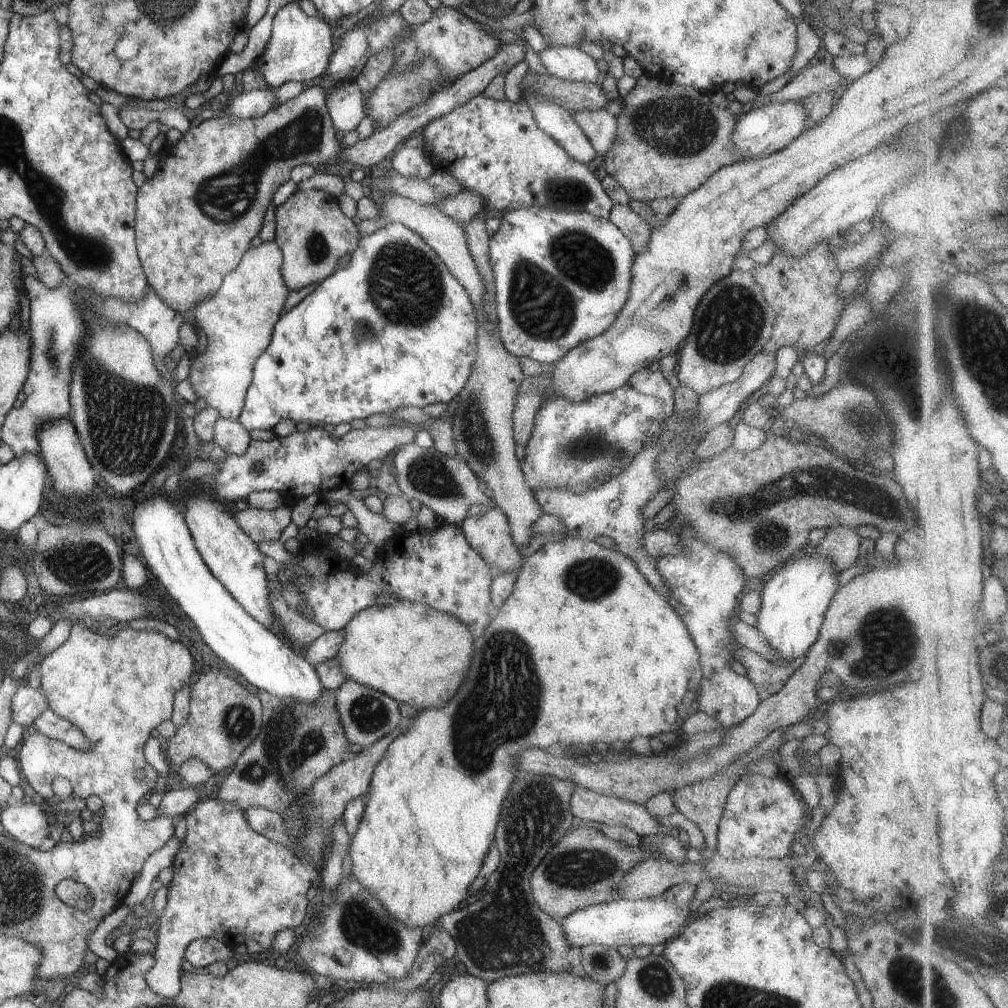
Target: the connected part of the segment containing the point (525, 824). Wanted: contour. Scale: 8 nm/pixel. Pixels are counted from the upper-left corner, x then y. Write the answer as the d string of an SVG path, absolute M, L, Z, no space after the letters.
M527 773L517 776L507 789L494 830L492 845L497 846L501 862L484 884L487 886L487 892L479 900L467 901L446 914L445 930L454 938L456 946L454 959L465 966L465 972L468 975L481 977L485 982L490 983L509 975L541 971L555 971L556 973L571 971L564 958L571 946L563 938L559 920L540 911L537 903L534 903L530 891L530 876L549 848L576 824L577 821L570 813L569 806L570 796L575 788L577 786L572 780Z

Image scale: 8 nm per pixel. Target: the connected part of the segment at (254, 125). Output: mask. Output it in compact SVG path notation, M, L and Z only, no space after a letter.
M307 85L298 96L285 100L281 104L277 103L269 108L263 116L252 119L240 119L235 117L219 116L215 114L205 114L193 123L182 135L176 135L175 142L166 144L159 153L159 162L153 176L145 179L141 186L137 187L136 207L134 210L134 239L136 253L140 260L143 274L148 286L156 292L166 305L169 305L175 312L187 314L197 306L197 303L207 300L219 288L223 277L237 266L243 253L249 248L251 238L262 231L263 214L270 205L273 193L288 179L288 172L297 165L310 164L326 166L327 162L334 162L336 154L342 149L339 142L339 134L332 127L332 122L328 113L327 105L324 101L325 94L318 85Z

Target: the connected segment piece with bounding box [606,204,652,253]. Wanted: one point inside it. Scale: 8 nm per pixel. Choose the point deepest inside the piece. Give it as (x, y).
(628, 222)

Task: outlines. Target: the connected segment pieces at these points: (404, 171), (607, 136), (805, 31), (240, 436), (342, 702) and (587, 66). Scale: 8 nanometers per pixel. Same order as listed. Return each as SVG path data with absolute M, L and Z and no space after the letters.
M402 146L391 158L391 172L408 179L425 180L434 171L428 156L420 148Z
M603 108L572 112L571 118L589 139L597 155L602 155L616 139L616 118Z
M796 19L796 49L794 50L789 70L792 78L801 72L810 58L822 50L821 37L805 21Z
M217 417L214 422L212 441L227 455L241 455L246 451L249 438L248 430L237 420Z
M345 680L335 689L334 703L346 739L359 746L368 747L402 723L396 700L355 681Z
M545 47L537 52L537 56L552 77L584 83L595 83L598 80L596 60L579 47Z

